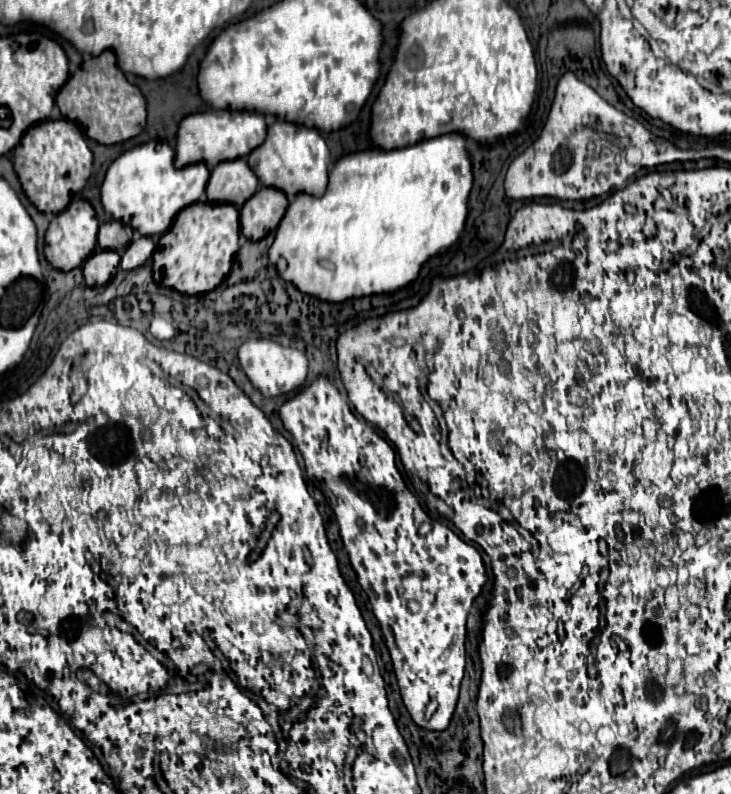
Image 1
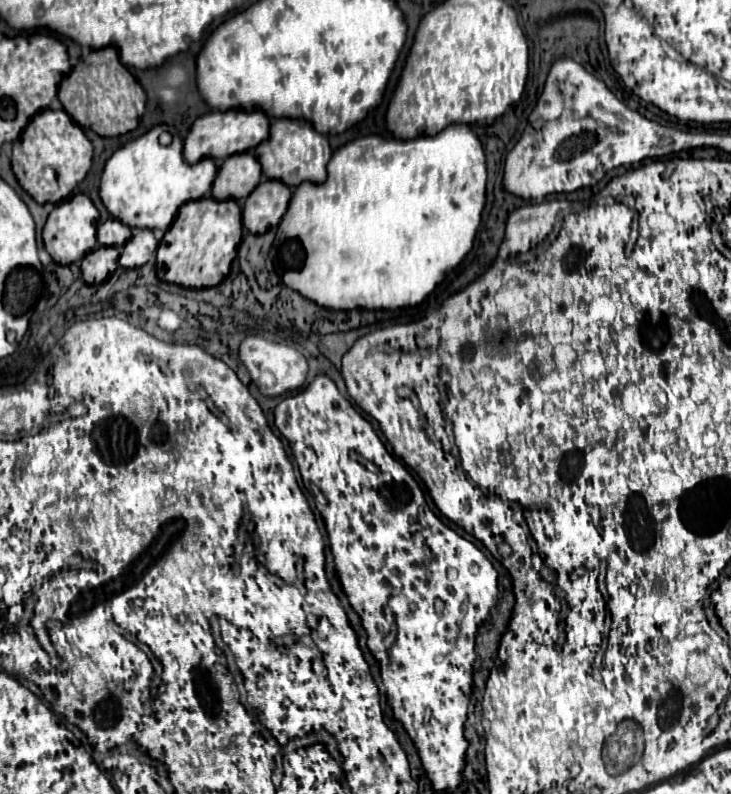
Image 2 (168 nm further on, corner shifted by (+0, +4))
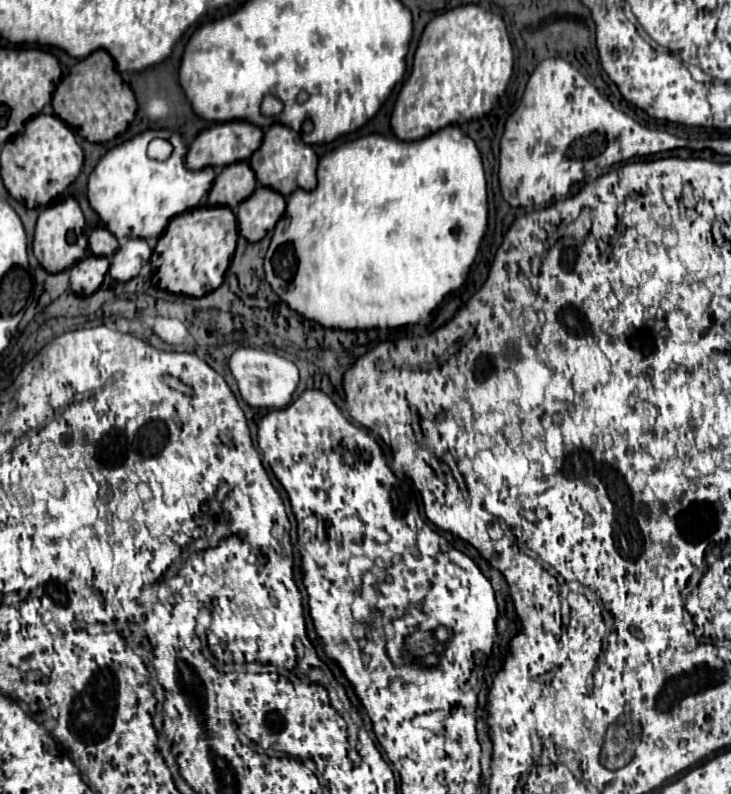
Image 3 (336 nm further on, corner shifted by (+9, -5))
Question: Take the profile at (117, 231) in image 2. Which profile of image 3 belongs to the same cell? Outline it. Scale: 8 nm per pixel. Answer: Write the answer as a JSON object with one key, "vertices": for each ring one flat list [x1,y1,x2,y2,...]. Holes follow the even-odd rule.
{"vertices":[[94,229,92,235,88,237,88,247,94,255,112,257,118,249,118,241,108,229]]}

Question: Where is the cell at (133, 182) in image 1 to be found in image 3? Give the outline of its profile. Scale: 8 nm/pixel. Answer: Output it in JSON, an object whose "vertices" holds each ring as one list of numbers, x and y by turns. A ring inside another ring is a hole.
{"vertices":[[148,129,132,137,130,141,116,145,100,159,88,179,88,201,90,207,106,223,106,227,114,233,114,237,160,237,174,215,198,207,200,199,214,183,216,173,210,167,200,171,186,169,186,151,188,147,178,133,166,129],[154,137,167,139,174,145,174,153,170,155,170,159,156,161,146,155,146,145]]}

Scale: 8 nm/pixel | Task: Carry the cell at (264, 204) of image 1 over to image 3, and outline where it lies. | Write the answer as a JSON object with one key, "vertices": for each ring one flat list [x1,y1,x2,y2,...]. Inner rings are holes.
{"vertices":[[258,187,238,209,240,235,248,241,264,239,282,219,284,207,286,203,280,193,274,193,274,189]]}

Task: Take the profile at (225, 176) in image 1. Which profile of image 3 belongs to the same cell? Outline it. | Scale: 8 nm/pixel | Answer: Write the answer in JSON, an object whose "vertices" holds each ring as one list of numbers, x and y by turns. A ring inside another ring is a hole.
{"vertices":[[246,161,226,165,222,173,216,177,210,193,208,203,212,207,230,207,236,209,250,193,256,189,256,177,254,171]]}

